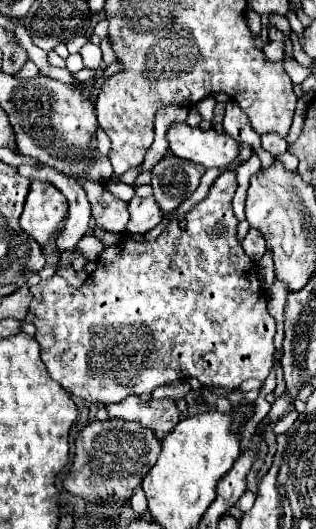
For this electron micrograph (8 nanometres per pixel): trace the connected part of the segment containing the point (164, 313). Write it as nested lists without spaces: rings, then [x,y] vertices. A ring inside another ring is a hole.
[[[224,172],[218,176],[214,186],[210,188],[210,194],[194,206],[186,214],[186,222],[180,220],[170,220],[164,232],[156,240],[148,242],[132,242],[124,240],[118,242],[110,248],[106,248],[98,260],[96,260],[96,270],[94,274],[82,284],[82,286],[72,286],[58,274],[54,274],[50,280],[40,280],[36,286],[30,288],[32,294],[32,304],[30,312],[34,314],[32,324],[36,326],[36,340],[42,348],[42,362],[46,364],[48,374],[52,380],[56,380],[68,394],[78,396],[82,400],[94,402],[94,404],[112,404],[112,402],[122,402],[126,396],[140,396],[144,392],[154,392],[158,386],[174,384],[176,380],[188,380],[188,378],[198,378],[200,384],[212,384],[212,386],[224,386],[228,390],[236,390],[244,380],[256,378],[264,382],[272,370],[272,354],[274,354],[274,334],[276,334],[276,322],[268,312],[266,306],[266,296],[262,292],[262,284],[256,272],[256,264],[246,256],[242,250],[242,244],[236,238],[236,226],[238,220],[232,212],[232,196],[238,188],[236,174],[234,172]]]

